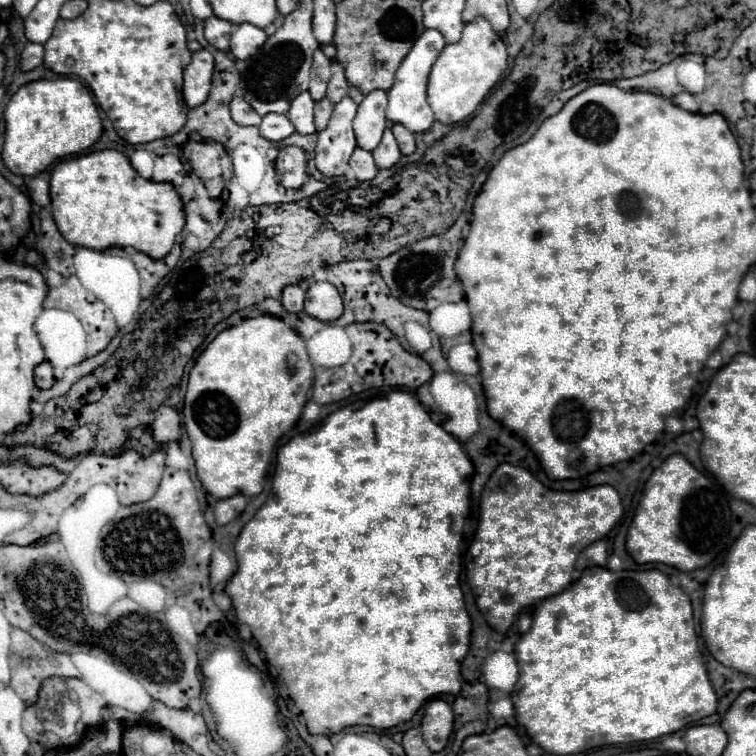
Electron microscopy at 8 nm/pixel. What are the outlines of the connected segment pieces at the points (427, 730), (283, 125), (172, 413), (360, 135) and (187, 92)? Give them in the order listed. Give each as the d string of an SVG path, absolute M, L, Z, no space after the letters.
M431 699L421 721L423 741L431 751L441 751L453 733L453 711L443 699Z
M267 113L259 125L259 131L265 139L269 141L283 141L287 139L295 127L291 125L291 121L287 119L287 115L279 115L279 113Z
M161 405L161 407L157 409L155 421L153 421L153 425L151 425L151 433L153 433L155 443L157 443L157 445L163 445L163 443L177 441L177 439L179 439L179 431L181 431L179 413L177 413L173 407Z
M381 89L371 91L361 101L361 105L357 109L357 115L353 119L357 145L361 149L373 151L379 145L381 135L387 127L385 107L387 107L387 91L381 91Z
M207 49L195 51L191 63L183 71L183 99L189 109L203 105L211 91L211 73L215 71L215 59Z

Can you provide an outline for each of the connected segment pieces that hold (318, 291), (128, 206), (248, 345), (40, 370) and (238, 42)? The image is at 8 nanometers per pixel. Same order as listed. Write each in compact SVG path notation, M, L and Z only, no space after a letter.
M313 283L305 297L305 313L331 323L343 315L343 299L331 283Z
M115 149L85 153L79 157L63 159L55 165L51 173L51 209L53 219L59 225L59 231L73 245L89 247L89 249L109 249L109 247L133 247L141 253L147 253L151 259L159 261L169 251L171 245L177 243L183 227L185 227L185 209L181 195L173 187L173 183L155 183L151 179L139 177L135 173L131 161Z
M257 315L235 327L221 331L199 355L189 373L189 387L183 405L185 431L193 445L197 477L215 499L227 499L235 493L259 495L275 443L293 427L309 397L313 383L313 365L307 357L305 341L273 315Z
M43 361L43 363L37 365L37 369L35 369L35 385L37 385L39 389L51 389L53 383L55 383L53 367L51 367L51 363Z
M241 23L235 33L231 35L231 55L235 59L249 59L253 57L263 43L267 41L267 33L251 23Z

